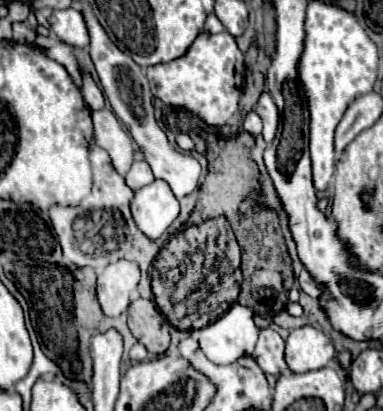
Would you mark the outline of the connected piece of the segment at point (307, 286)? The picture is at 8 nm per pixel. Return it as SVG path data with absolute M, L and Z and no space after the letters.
M303 270L303 272L301 272L299 282L301 282L301 290L303 290L303 292L307 292L311 298L319 300L319 296L321 296L323 288L321 288L321 286L315 282L315 278L313 278L313 276L311 276L307 270Z

